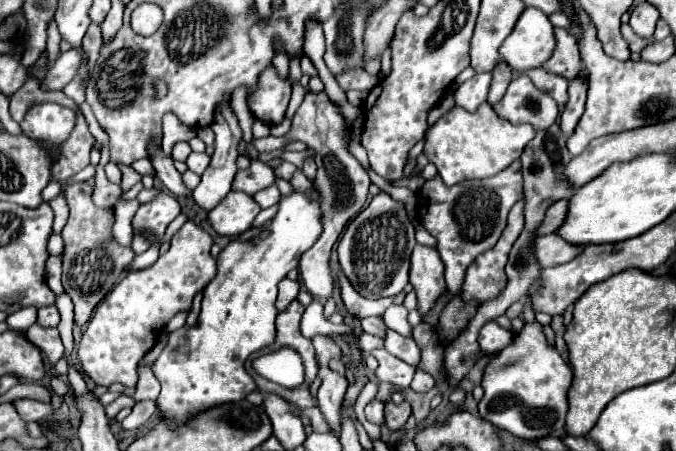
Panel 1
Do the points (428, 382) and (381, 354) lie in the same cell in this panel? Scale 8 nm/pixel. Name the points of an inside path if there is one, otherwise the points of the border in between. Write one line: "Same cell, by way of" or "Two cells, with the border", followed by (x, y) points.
Two cells, with the border (410, 388), (411, 382), (413, 381), (415, 375), (416, 366)

